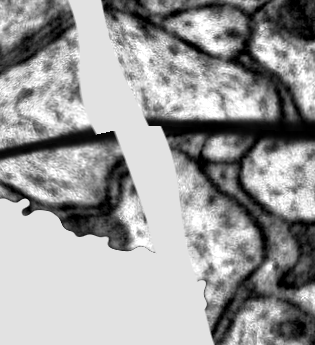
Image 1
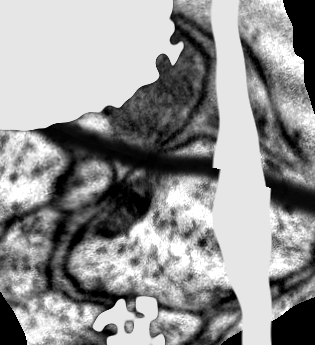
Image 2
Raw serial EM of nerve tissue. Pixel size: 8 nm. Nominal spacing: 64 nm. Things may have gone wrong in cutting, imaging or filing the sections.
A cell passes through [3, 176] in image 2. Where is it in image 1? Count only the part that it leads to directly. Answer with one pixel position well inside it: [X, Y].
[297, 177]

